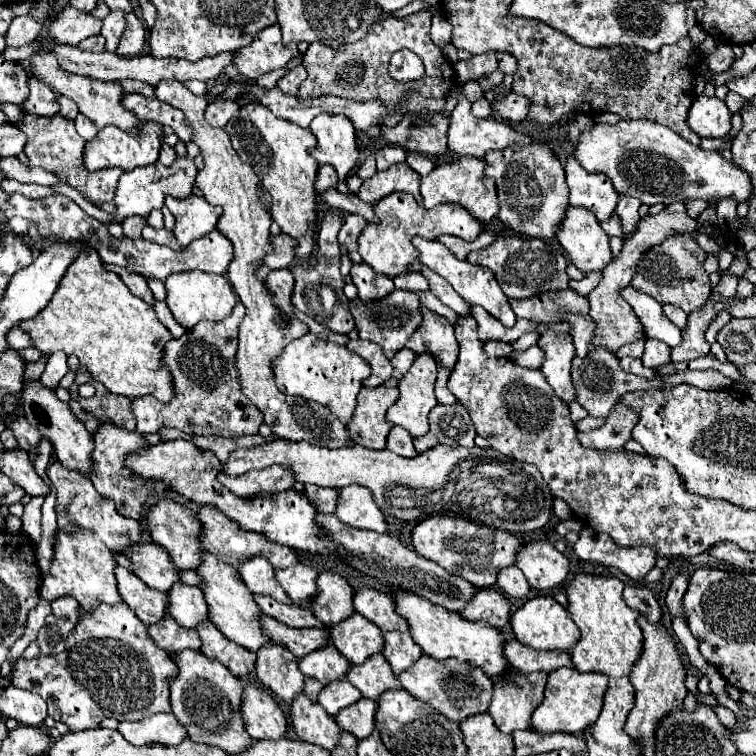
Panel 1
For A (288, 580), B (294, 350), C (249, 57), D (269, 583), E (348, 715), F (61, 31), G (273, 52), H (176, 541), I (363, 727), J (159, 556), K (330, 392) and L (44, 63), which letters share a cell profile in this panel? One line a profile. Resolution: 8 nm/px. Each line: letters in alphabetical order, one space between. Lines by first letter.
A
B K
C G
D
E I
F
H
J
L

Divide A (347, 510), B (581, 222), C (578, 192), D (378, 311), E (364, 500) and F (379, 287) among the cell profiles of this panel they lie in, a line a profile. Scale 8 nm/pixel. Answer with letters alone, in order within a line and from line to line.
A E
B
C
D
F

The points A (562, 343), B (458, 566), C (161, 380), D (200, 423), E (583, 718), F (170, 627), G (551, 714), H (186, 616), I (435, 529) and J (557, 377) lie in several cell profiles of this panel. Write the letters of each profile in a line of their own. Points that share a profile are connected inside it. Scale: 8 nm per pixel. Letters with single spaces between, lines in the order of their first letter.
A J
B I
C
D
E G
F
H

